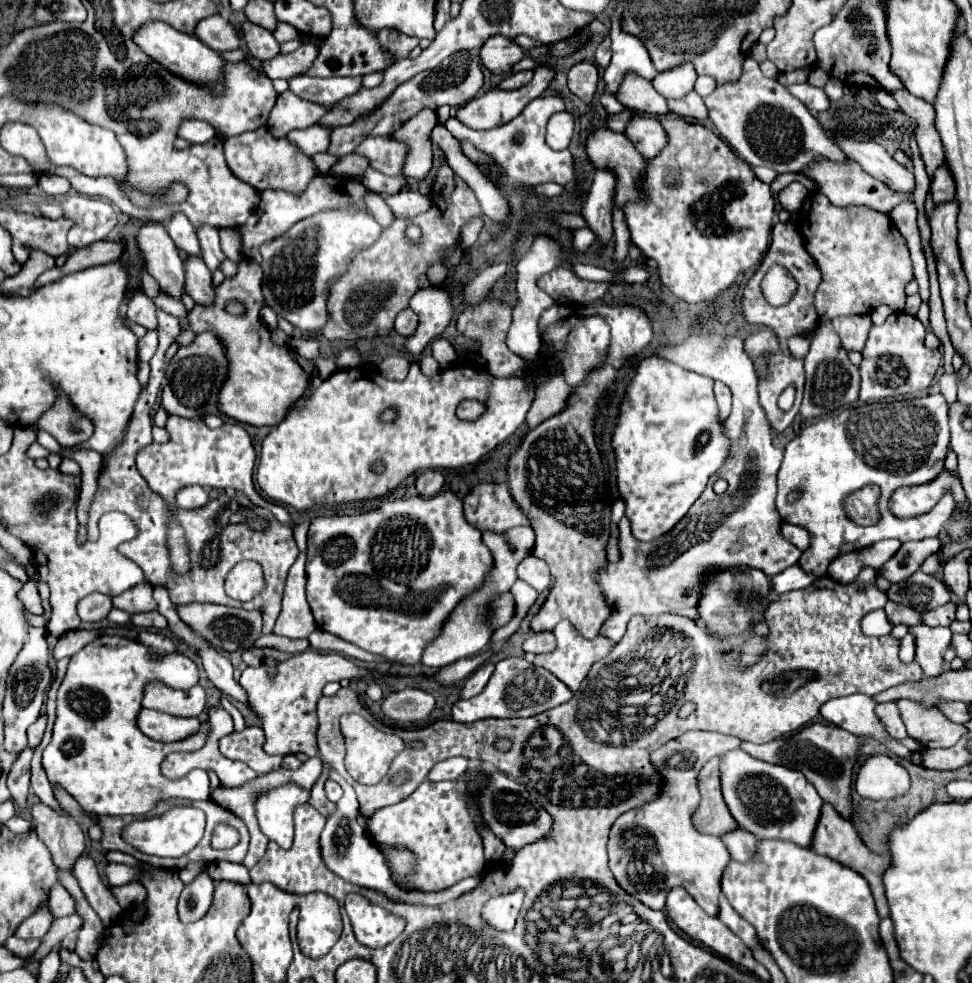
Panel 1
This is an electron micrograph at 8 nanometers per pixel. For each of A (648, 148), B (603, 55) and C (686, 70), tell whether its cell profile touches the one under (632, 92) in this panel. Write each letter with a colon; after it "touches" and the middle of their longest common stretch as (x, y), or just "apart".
A: touches (645, 114)
B: apart
C: touches (657, 90)

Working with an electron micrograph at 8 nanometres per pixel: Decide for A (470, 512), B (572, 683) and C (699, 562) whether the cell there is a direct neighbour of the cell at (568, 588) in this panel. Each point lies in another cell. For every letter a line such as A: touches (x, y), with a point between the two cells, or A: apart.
A: touches (517, 505)
B: touches (575, 629)
C: touches (603, 596)

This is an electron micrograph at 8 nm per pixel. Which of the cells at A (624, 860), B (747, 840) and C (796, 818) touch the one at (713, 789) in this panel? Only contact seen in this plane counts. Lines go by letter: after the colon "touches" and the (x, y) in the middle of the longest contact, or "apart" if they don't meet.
A: touches (699, 801)
B: touches (728, 830)
C: touches (722, 794)

